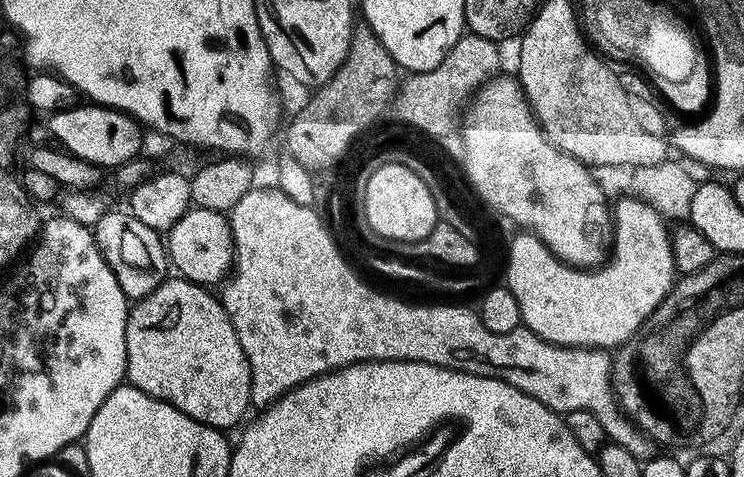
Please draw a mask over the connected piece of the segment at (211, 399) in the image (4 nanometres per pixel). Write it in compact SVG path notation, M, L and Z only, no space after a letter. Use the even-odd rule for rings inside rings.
M165 278L160 285L149 296L142 297L131 305L128 313L128 321L126 322L126 364L125 377L127 383L132 387L142 390L146 394L150 394L154 398L158 398L167 404L173 404L178 410L182 410L182 414L186 414L190 418L194 418L198 422L202 422L211 428L219 428L221 430L229 430L244 416L244 411L249 410L252 403L251 400L251 367L248 364L246 354L242 350L242 342L238 342L238 334L234 330L234 326L230 322L230 318L226 314L224 305L221 304L219 295L211 296L209 289L202 284L195 284L193 280L183 278Z

